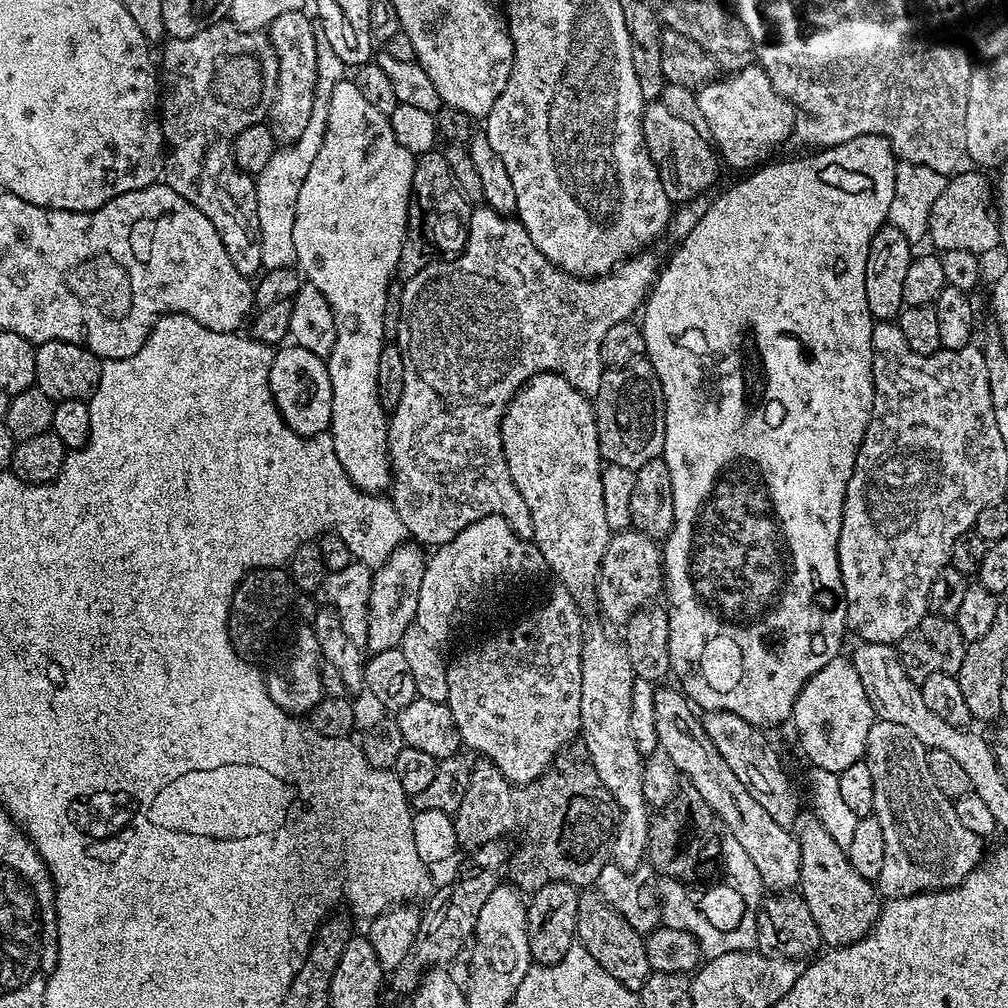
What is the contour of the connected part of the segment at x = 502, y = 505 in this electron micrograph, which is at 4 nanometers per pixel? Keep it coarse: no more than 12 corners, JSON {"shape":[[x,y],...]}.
{"shape":[[472,208],[403,281],[390,499],[421,545],[531,537],[500,423],[539,372],[595,398],[654,280],[555,268]]}

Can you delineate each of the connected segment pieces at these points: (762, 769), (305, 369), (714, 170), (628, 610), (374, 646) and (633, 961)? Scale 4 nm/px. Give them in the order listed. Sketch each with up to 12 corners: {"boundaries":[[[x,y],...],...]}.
{"boundaries":[[[702,719],[726,766],[778,826],[796,820],[796,788],[757,725]],[[277,347],[268,381],[287,428],[332,423],[325,357]],[[645,103],[644,145],[673,205],[699,200],[722,161],[709,137]],[[635,530],[609,539],[594,596],[626,622],[655,601],[664,558]],[[405,542],[373,571],[369,653],[416,623],[425,549]],[[595,890],[578,898],[578,942],[639,993],[645,937]]]}

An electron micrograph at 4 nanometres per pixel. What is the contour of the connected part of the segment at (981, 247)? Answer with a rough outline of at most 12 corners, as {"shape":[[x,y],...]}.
{"shape":[[960,170],[930,210],[933,249],[985,254],[1000,242],[994,188]]}

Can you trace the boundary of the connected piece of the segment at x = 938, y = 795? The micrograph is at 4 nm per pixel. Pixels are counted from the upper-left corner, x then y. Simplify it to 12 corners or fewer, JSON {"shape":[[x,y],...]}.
{"shape":[[877,719],[864,754],[881,897],[957,888],[985,859],[928,749]]}

